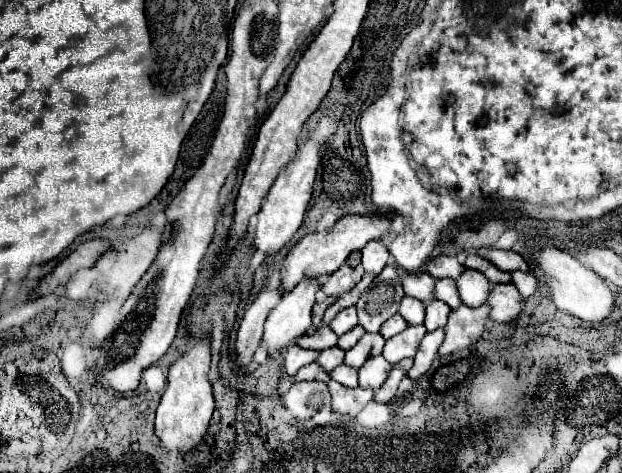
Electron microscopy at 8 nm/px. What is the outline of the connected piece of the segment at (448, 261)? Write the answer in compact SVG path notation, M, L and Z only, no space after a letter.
M437 256L437 258L427 260L427 264L425 264L425 272L429 272L435 280L439 280L439 278L455 280L463 270L465 270L465 266L455 256Z

